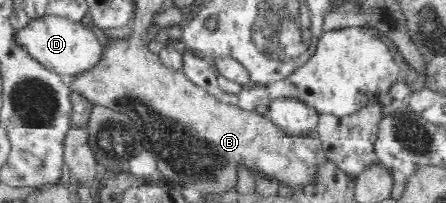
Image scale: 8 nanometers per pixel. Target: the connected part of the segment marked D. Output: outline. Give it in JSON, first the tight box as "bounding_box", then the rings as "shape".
{"bounding_box":[16,16,106,81],"shape":[[[43,16],[29,20],[25,27],[17,30],[16,34],[18,34],[16,37],[18,44],[27,50],[30,56],[47,70],[67,81],[91,73],[102,64],[106,56],[106,46],[103,46],[103,42],[91,28],[65,17]]]}

